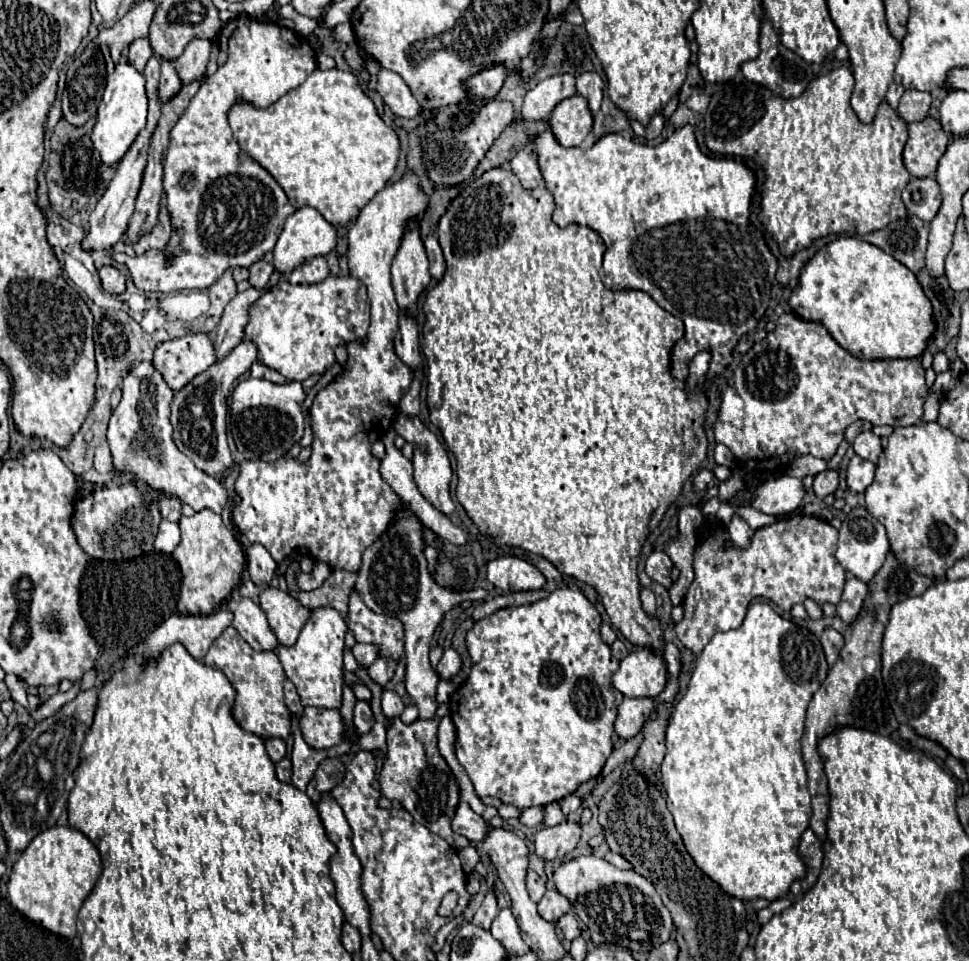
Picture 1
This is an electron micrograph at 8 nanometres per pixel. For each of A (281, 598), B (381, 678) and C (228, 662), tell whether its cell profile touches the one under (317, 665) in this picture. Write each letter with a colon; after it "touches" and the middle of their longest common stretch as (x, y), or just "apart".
A: touches (299, 633)
B: apart
C: touches (281, 665)

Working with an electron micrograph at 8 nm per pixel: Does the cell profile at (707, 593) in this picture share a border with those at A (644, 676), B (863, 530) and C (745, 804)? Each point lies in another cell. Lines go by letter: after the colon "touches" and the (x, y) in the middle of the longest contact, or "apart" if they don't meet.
A: apart
B: touches (835, 555)
C: touches (732, 628)

